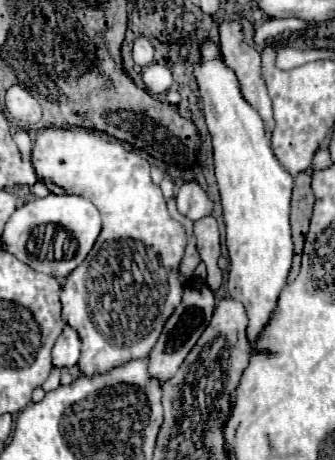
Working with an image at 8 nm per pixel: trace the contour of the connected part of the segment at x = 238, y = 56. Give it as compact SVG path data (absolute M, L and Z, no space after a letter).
M221 21L219 39L221 39L221 53L227 65L239 77L243 97L259 111L259 115L265 121L265 129L273 131L273 111L271 111L271 99L267 95L267 85L263 83L261 53L247 43L241 21Z

